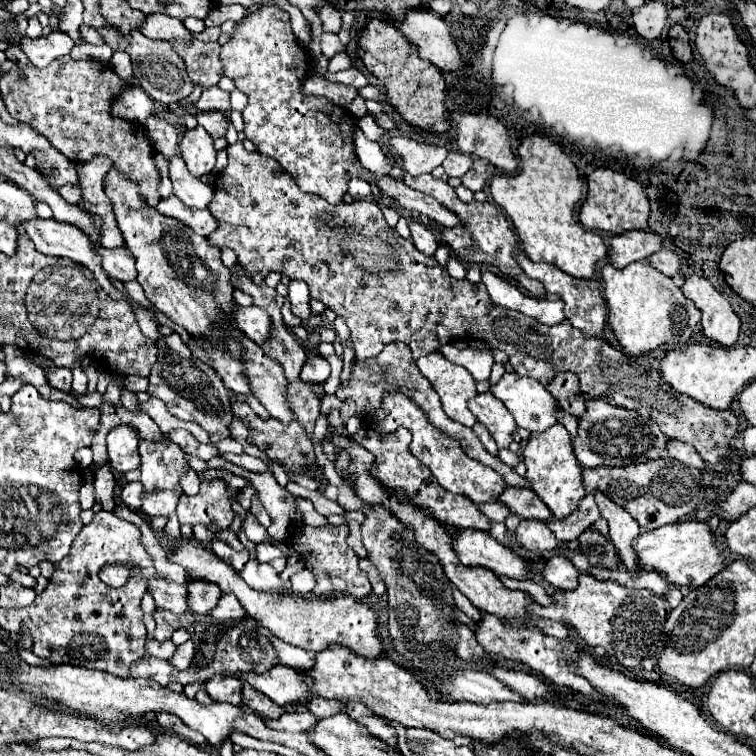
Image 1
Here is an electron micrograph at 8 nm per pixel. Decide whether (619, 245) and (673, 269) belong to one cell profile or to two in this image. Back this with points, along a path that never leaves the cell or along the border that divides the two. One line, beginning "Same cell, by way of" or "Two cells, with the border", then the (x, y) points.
Two cells, with the border (642, 261), (643, 259), (646, 259), (649, 255), (651, 255), (651, 253), (656, 253), (657, 251), (660, 251), (662, 248), (665, 247)

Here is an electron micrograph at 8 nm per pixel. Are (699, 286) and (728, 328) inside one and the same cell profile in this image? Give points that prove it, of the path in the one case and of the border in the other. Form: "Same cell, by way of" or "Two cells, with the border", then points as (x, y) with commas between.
Same cell, by way of (719, 306)

